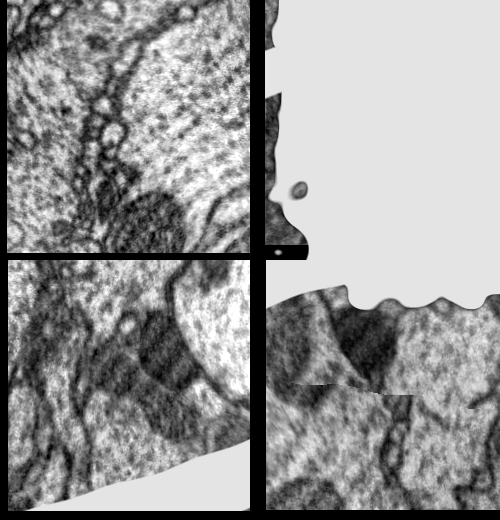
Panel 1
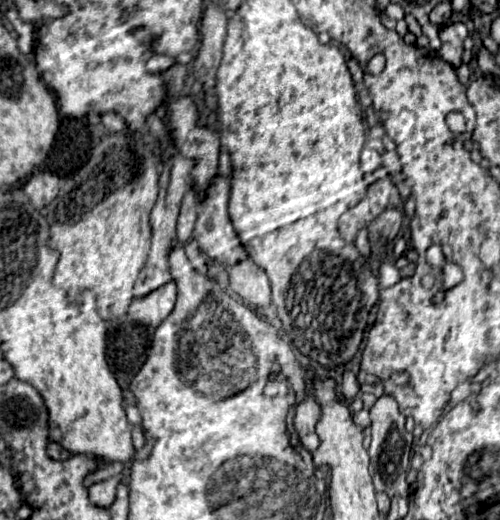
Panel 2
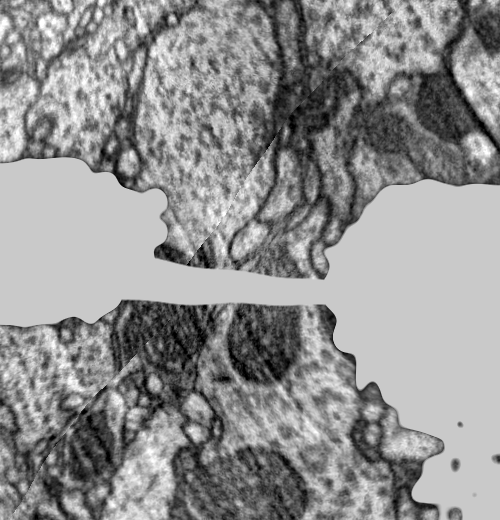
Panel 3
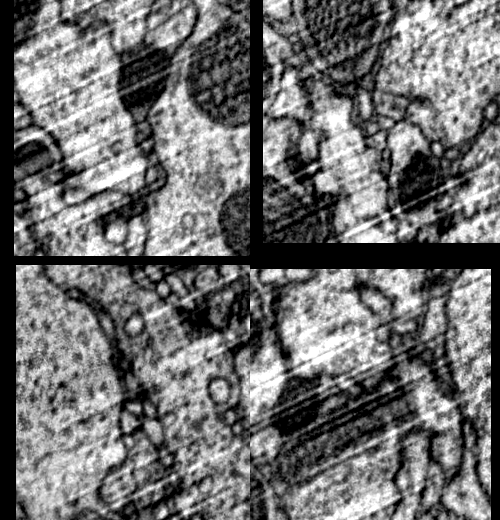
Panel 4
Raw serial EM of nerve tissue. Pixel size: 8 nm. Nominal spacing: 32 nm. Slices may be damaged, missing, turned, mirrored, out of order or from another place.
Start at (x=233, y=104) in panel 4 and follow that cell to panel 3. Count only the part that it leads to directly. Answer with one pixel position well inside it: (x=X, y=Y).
(x=284, y=478)

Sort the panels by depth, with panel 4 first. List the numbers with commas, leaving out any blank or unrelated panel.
4, 2, 3, 1

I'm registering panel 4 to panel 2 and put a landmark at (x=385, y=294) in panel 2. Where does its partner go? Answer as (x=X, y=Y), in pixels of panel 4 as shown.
(x=399, y=14)

